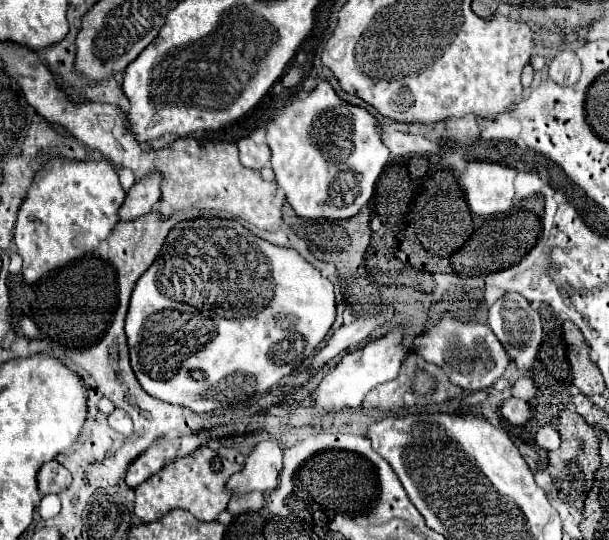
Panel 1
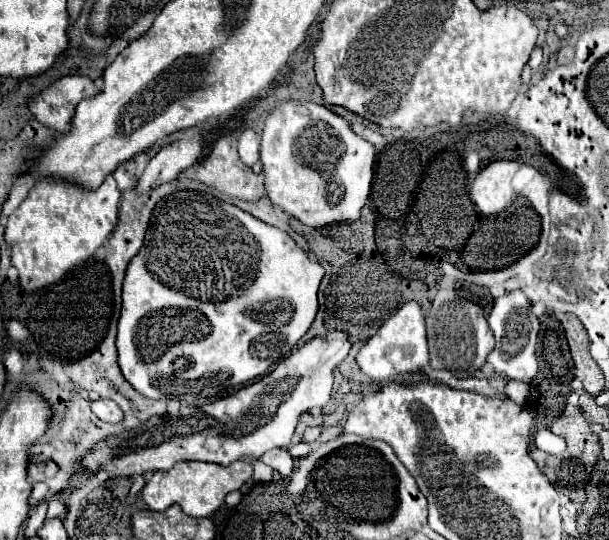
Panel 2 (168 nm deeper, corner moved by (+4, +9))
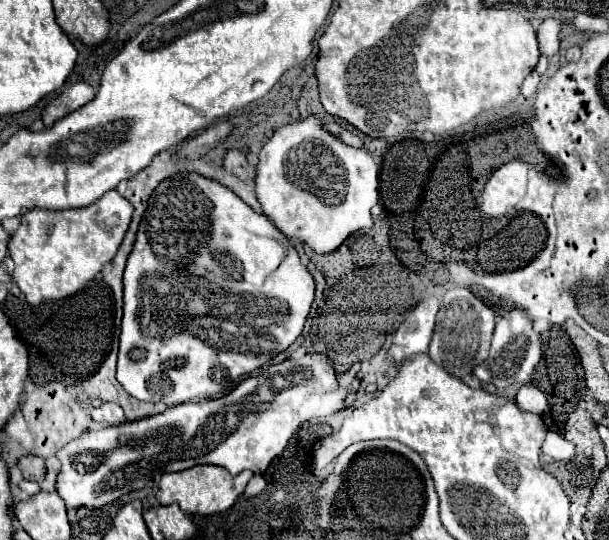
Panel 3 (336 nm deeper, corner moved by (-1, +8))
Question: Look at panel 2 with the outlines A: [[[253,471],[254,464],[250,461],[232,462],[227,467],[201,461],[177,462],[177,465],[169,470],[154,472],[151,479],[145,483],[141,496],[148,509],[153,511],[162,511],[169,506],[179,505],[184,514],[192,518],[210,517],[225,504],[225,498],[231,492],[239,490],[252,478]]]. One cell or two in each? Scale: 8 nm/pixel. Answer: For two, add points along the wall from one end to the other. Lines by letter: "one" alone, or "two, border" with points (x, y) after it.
A: one

